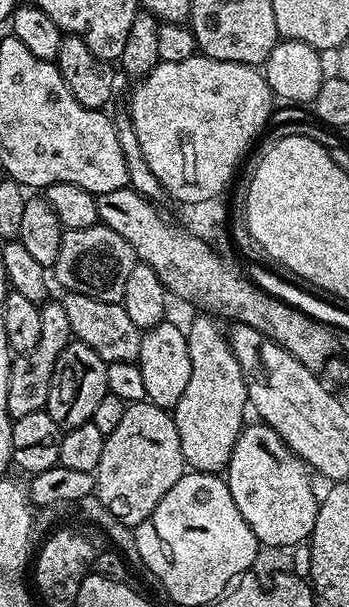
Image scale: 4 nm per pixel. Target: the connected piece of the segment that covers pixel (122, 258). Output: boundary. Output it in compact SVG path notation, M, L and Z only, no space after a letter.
M106 224L87 226L87 230L65 230L61 234L59 258L51 272L62 284L65 292L87 294L87 298L99 298L103 302L121 303L123 290L127 290L127 278L138 263L135 250L123 234L111 230Z

